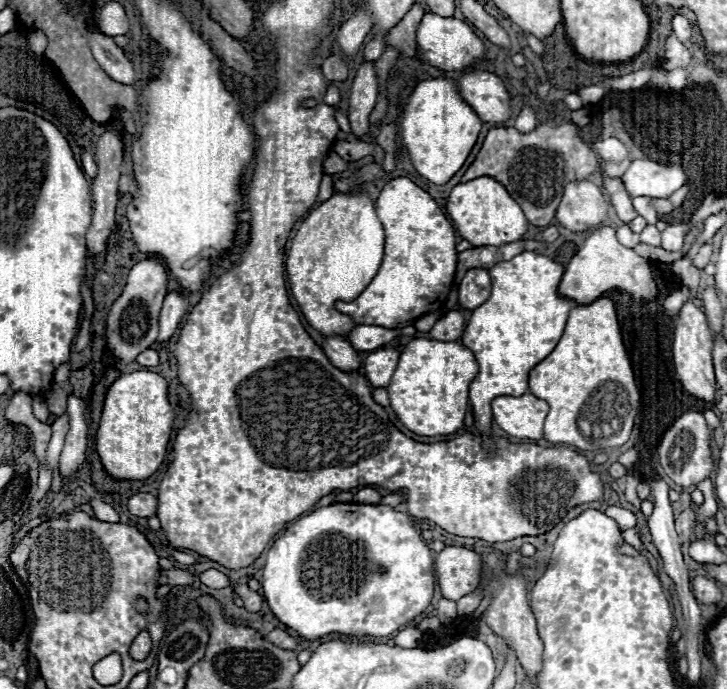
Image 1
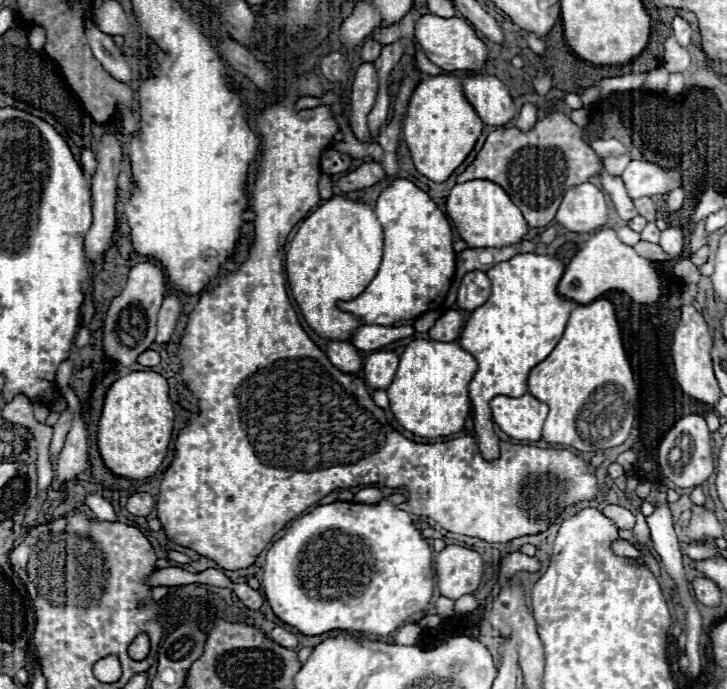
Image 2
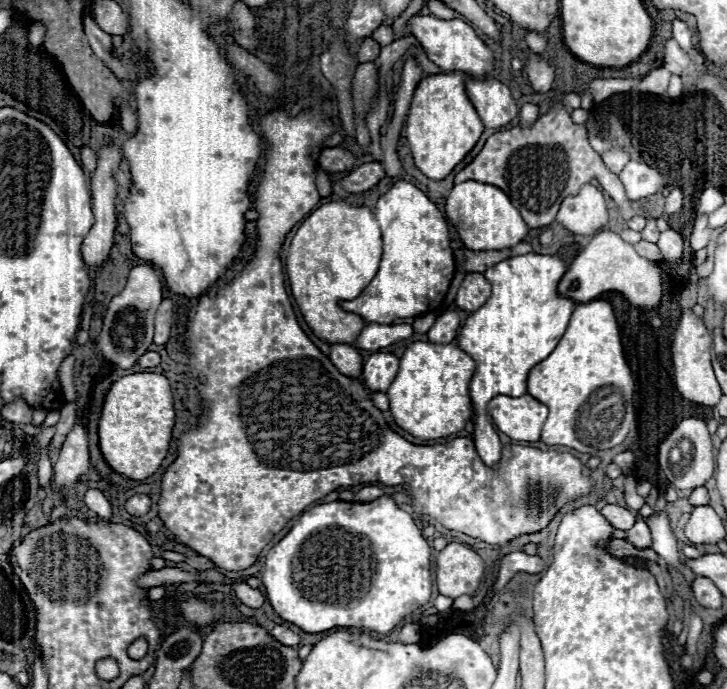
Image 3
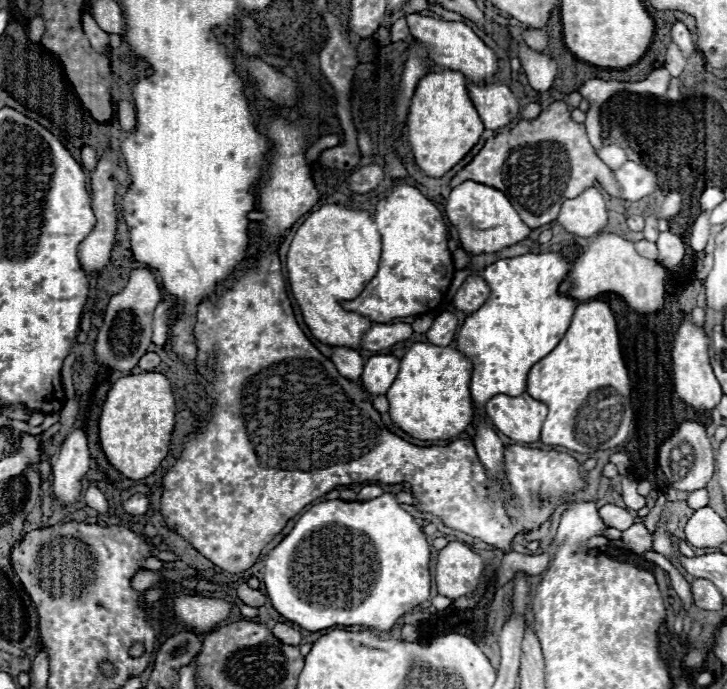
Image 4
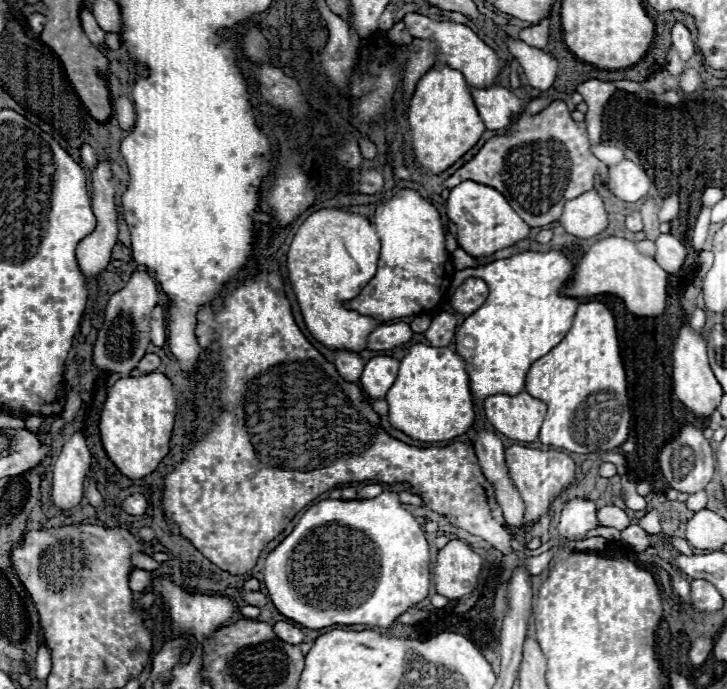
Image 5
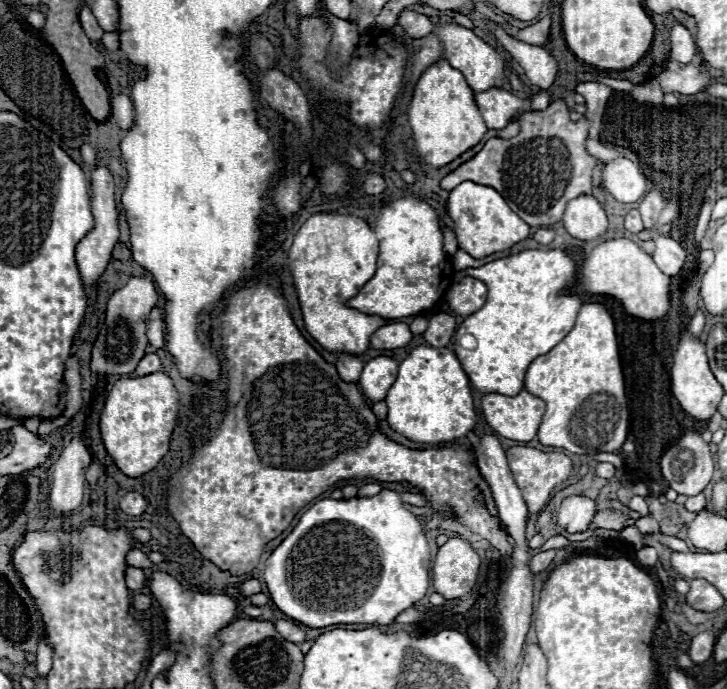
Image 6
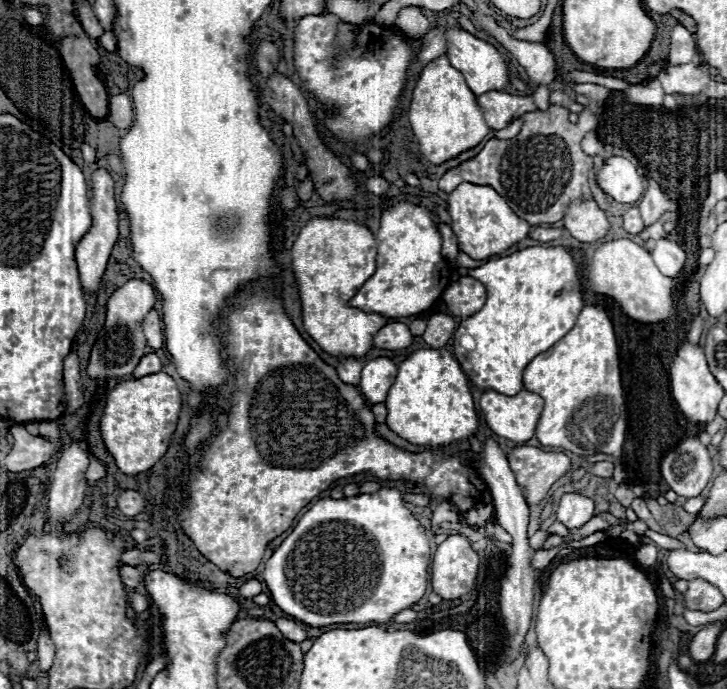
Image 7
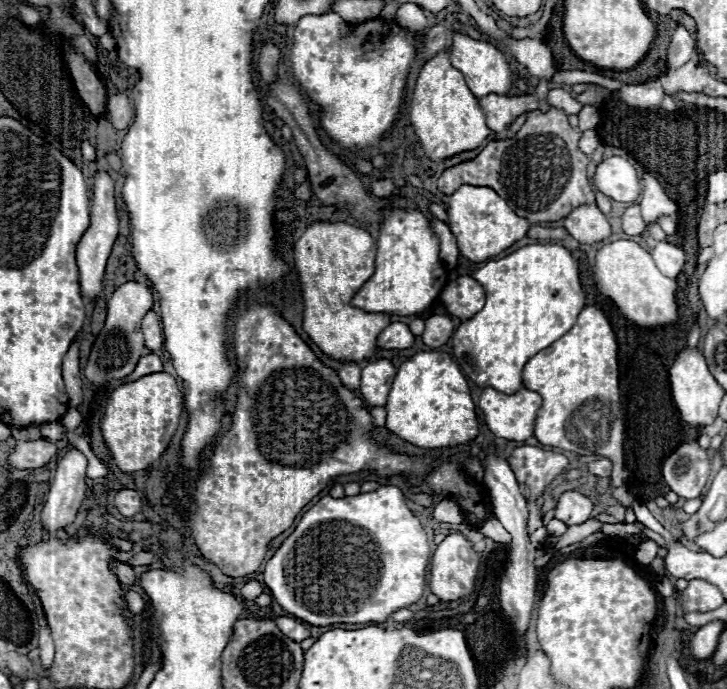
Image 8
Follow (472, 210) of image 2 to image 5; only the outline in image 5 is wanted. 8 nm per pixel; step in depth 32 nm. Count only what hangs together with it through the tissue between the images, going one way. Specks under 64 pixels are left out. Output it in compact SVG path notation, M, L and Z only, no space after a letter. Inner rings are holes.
M466 180L450 190L450 196L446 202L446 214L458 230L460 248L464 248L474 258L494 254L502 248L514 246L516 242L528 238L530 234L530 226L512 210L504 194L500 194L492 186L484 186L472 180Z

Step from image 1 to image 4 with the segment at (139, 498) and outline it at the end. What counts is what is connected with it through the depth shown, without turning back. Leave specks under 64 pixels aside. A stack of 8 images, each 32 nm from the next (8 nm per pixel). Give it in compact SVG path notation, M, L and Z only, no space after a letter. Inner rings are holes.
M134 494L132 498L128 498L128 500L124 502L124 510L126 510L128 514L132 514L132 516L142 516L142 514L146 514L146 512L148 512L148 506L150 506L150 500L148 500L148 496L144 496L144 494Z

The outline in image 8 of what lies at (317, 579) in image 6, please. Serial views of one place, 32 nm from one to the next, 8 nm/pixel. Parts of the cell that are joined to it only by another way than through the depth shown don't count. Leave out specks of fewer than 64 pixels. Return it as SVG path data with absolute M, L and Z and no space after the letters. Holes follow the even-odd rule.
M380 486L376 492L358 496L320 498L306 514L302 514L294 532L266 562L264 582L282 610L312 626L328 626L336 622L386 622L396 610L408 608L424 594L430 554L432 552L428 546L428 536L420 520L406 506L400 488Z

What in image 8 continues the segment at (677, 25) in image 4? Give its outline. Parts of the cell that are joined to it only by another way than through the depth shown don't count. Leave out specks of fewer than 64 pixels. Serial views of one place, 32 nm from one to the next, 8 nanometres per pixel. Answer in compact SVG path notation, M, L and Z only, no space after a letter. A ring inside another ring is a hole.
M676 26L672 34L672 42L668 46L668 66L680 68L684 66L696 50L696 40L690 36L690 32L684 26Z

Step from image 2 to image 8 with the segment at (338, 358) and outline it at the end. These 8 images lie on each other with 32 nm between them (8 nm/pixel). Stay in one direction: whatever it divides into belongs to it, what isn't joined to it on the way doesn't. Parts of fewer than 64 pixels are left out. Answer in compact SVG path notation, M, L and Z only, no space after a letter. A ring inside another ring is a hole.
M342 362L338 376L344 382L344 386L356 390L360 386L360 364L358 362Z

